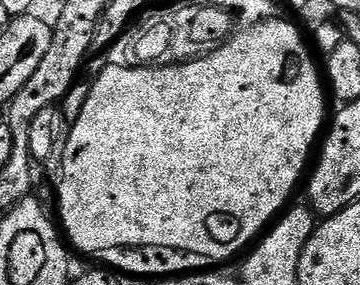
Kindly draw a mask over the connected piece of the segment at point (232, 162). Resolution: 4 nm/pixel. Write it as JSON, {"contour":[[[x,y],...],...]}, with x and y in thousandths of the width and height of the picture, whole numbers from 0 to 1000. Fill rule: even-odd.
{"contour":[[[808,67],[733,70],[628,144],[617,165],[594,175],[586,207],[544,200],[539,211],[514,211],[497,225],[475,225],[467,249],[342,242],[311,228],[283,235],[278,270],[253,284],[247,340],[239,344],[217,421],[194,435],[189,488],[178,495],[172,523],[178,565],[167,575],[164,782],[172,800],[178,782],[175,811],[183,828],[189,811],[186,839],[200,870],[214,856],[222,856],[225,870],[247,874],[311,867],[317,856],[461,856],[533,870],[533,881],[558,884],[578,919],[631,919],[642,898],[661,895],[667,881],[675,888],[781,754],[783,733],[803,712],[797,702],[808,695],[822,642],[833,632],[833,614],[839,632],[858,586],[856,544],[864,540],[867,516],[869,533],[881,516],[883,481],[906,435],[906,309],[894,291],[892,242],[883,225],[878,239],[875,218],[867,214],[869,186],[850,151],[847,116],[842,126],[811,81]]]}

